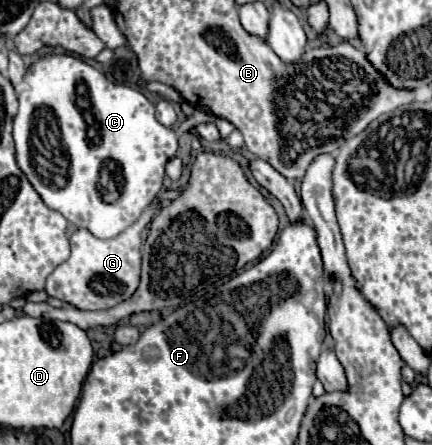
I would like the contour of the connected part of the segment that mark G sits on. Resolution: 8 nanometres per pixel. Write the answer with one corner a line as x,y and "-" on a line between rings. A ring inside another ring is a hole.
143,222
133,224
131,228
127,228
125,232
121,232
119,236
111,238
111,240
101,240
95,238
89,230
77,230
71,234
71,256
59,264
47,278
45,290
49,296
59,298
63,302
73,304
79,310
109,310
113,306
117,306
119,302
127,300
133,296
133,292
139,286
139,272
141,272
141,226

